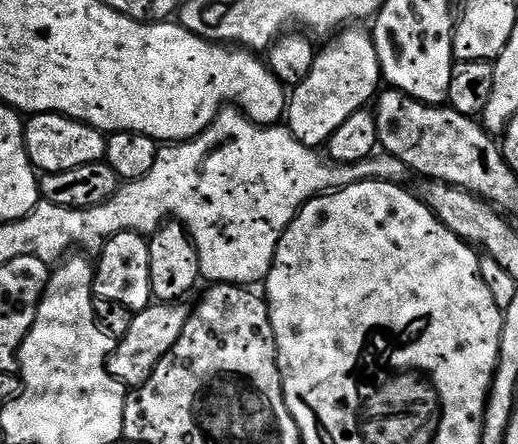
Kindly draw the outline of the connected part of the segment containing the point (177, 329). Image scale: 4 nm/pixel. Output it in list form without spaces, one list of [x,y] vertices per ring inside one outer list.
[[[151,304],[146,310],[136,311],[131,320],[131,328],[127,328],[127,336],[123,336],[114,345],[113,352],[109,356],[109,375],[126,388],[142,386],[155,372],[157,365],[175,348],[190,313],[190,307],[188,305],[185,307],[185,304]]]

